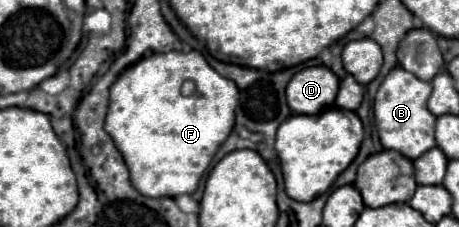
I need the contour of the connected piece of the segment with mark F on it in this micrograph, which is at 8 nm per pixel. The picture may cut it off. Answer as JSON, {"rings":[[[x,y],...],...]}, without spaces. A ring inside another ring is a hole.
{"rings":[[[169,51],[152,53],[141,58],[135,65],[127,67],[111,87],[111,101],[105,119],[105,131],[115,141],[121,151],[133,187],[145,197],[177,197],[183,193],[193,193],[199,179],[207,171],[215,151],[229,137],[235,125],[235,109],[239,103],[239,89],[231,79],[221,77],[199,51]],[[191,79],[197,91],[189,97],[181,95],[181,85]]]}

